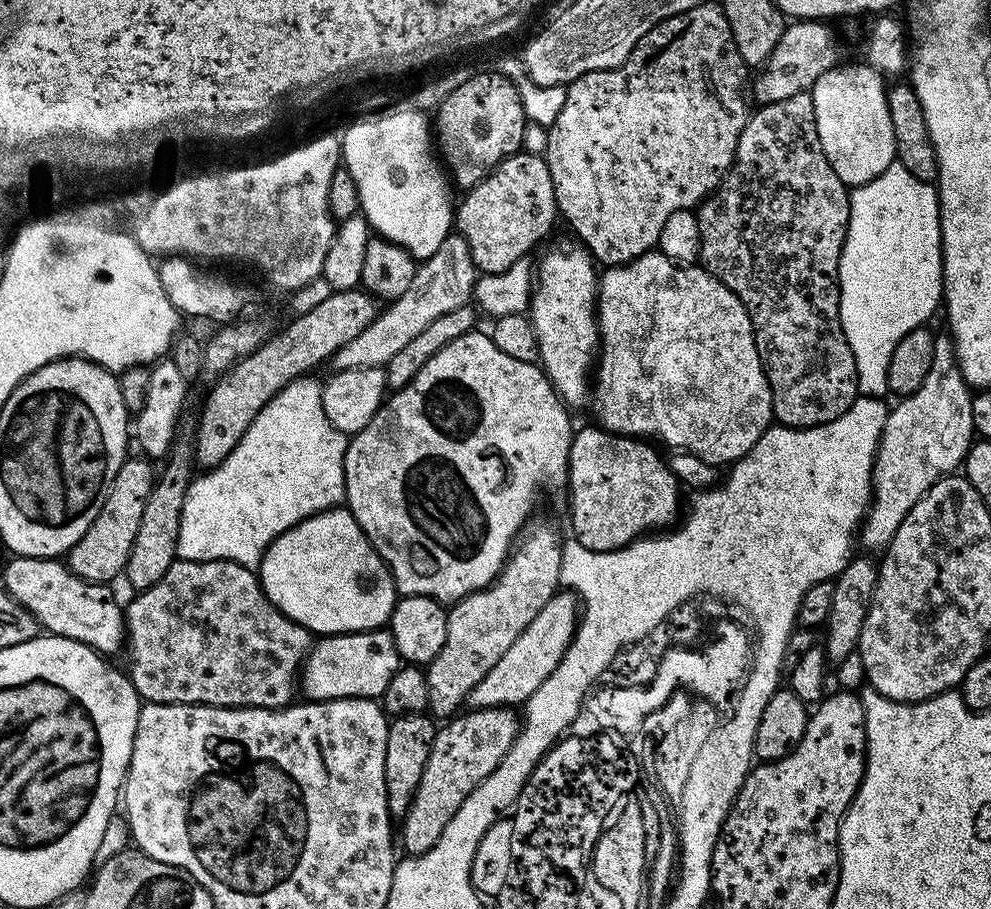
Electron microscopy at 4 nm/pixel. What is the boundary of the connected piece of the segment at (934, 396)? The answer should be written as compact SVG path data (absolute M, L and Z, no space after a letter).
M937 335L934 344L934 359L930 366L929 374L922 382L922 386L914 394L901 397L891 407L887 420L883 426L883 434L880 436L880 444L877 448L876 459L872 467L873 497L870 507L865 513L865 519L861 525L858 540L867 547L867 551L885 549L889 541L898 530L898 526L905 520L906 514L913 509L930 486L950 473L953 473L967 459L968 452L975 439L973 426L973 391L965 382L961 368L957 364L955 345L949 335Z

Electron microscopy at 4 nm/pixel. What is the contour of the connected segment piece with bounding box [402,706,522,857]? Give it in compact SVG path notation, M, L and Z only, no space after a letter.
M508 706L464 710L453 715L445 723L449 724L437 731L430 758L426 758L426 770L422 770L422 782L418 782L410 810L402 818L404 848L409 857L421 856L438 842L446 822L454 818L458 806L462 806L468 795L488 777L490 770L506 758L506 750L510 750L522 723L521 717L512 712L515 711Z

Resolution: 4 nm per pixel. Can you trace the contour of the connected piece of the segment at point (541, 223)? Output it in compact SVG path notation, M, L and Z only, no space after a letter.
M527 150L507 156L493 172L489 172L486 179L467 189L463 196L464 201L461 204L459 201L454 212L454 224L459 235L463 236L468 243L472 261L475 262L477 269L484 274L510 270L510 266L514 266L514 262L523 260L529 255L528 251L539 240L547 238L552 223L558 220L554 182L550 178L548 162L543 155L536 153L535 156L534 153L527 152Z

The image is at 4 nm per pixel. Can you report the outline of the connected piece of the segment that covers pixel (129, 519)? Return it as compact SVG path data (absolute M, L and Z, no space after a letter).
M125 459L118 474L112 479L104 505L94 518L90 530L78 538L78 542L66 554L66 563L72 573L78 578L89 580L92 584L108 584L115 576L119 577L124 571L130 558L130 550L134 546L134 538L138 538L138 525L142 522L142 510L146 506L146 498L150 498L150 490L154 483L154 468L147 459Z

